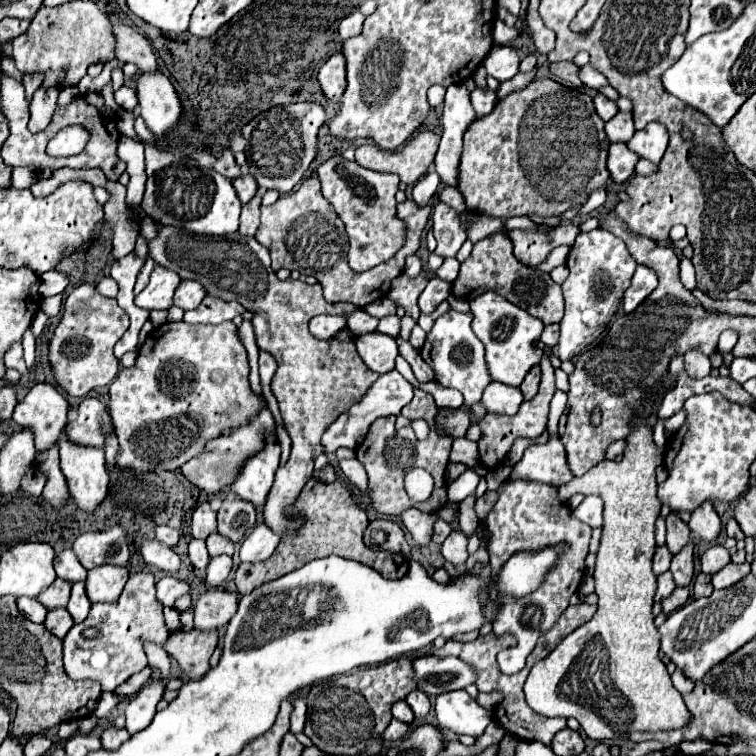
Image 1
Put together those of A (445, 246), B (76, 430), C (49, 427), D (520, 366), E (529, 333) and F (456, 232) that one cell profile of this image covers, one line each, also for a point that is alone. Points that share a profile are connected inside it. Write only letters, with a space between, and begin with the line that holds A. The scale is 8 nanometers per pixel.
A F
B
C
D E

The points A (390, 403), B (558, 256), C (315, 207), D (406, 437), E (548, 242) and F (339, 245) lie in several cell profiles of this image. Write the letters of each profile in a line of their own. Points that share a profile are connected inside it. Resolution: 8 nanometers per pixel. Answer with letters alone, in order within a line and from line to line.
A
B
C F
D
E

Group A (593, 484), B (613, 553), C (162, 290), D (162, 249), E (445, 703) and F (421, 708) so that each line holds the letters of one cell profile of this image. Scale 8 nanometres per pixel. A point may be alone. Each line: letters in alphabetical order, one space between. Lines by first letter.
A B
C
D
E
F

